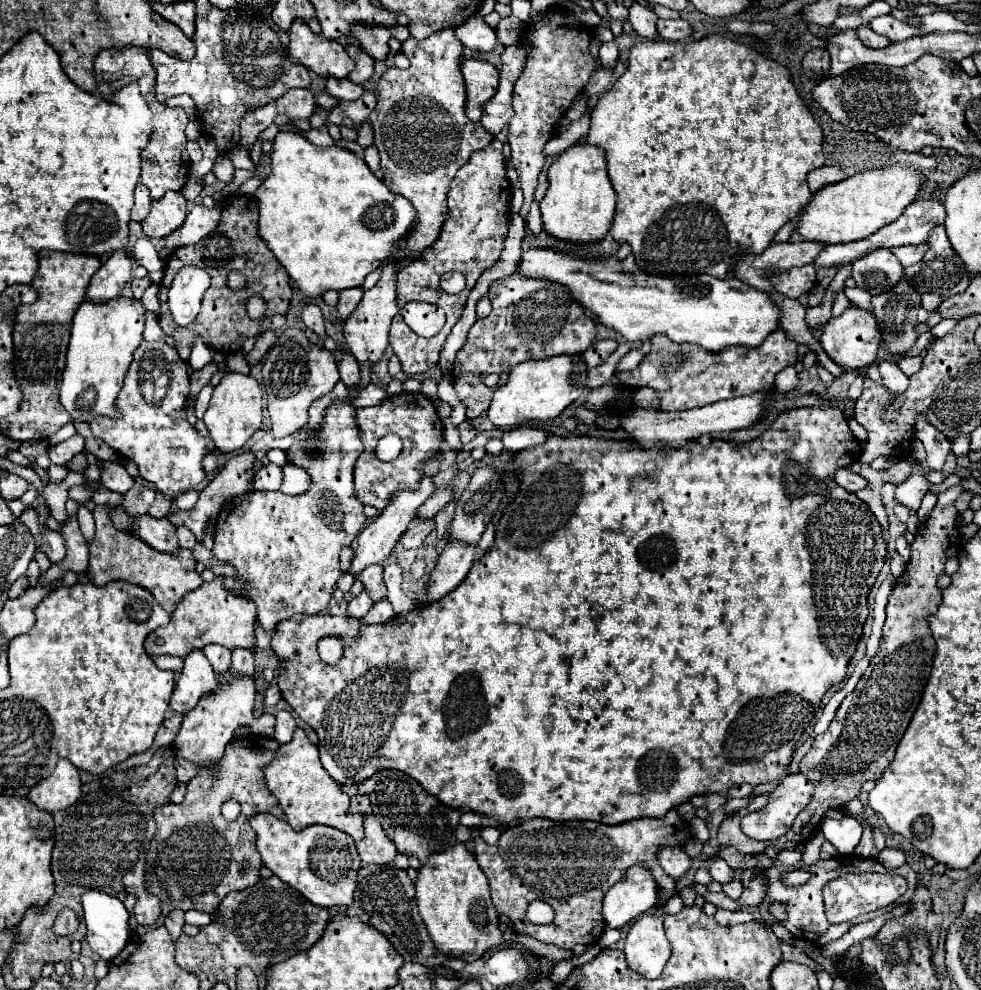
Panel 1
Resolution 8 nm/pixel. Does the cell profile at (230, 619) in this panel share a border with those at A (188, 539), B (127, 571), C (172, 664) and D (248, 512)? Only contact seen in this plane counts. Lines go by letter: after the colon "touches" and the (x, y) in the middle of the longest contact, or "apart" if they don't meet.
A: apart
B: touches (184, 595)
C: touches (169, 655)
D: touches (248, 600)

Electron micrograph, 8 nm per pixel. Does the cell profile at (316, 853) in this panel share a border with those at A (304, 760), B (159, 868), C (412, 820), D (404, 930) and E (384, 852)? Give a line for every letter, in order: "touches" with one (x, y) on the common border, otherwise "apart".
A: touches (318, 824)
B: touches (271, 813)
C: apart
D: touches (356, 886)
E: touches (358, 853)

